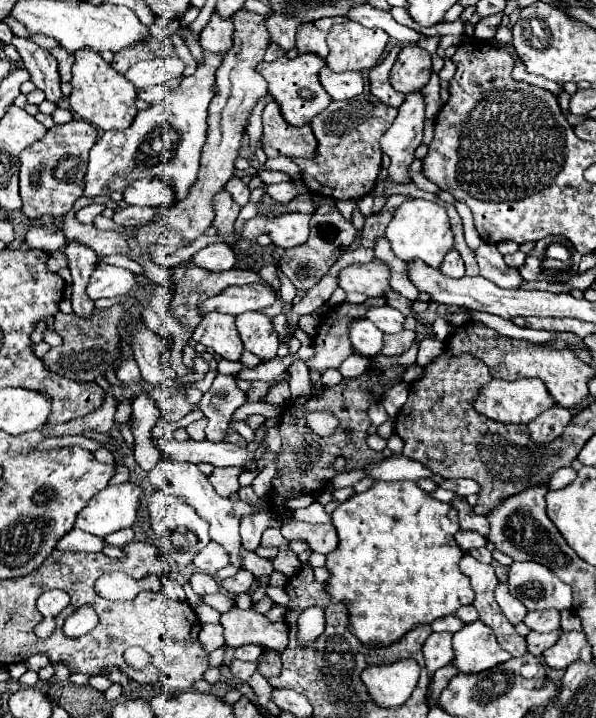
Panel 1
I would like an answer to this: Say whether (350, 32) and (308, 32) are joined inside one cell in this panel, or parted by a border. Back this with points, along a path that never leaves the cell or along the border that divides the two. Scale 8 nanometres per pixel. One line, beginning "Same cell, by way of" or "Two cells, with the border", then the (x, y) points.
Two cells, with the border (325, 60), (327, 58), (327, 55), (329, 54), (329, 46), (326, 44), (327, 33), (329, 33), (333, 25), (341, 24), (342, 22), (347, 21)

